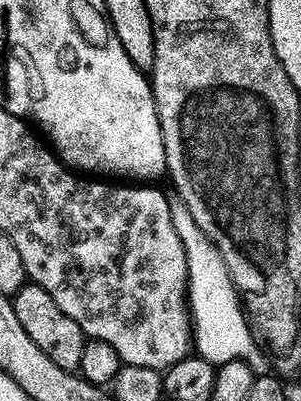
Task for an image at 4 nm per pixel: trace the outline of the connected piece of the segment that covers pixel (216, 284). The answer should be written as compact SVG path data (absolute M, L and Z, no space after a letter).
M170 200L169 206L171 223L175 223L175 231L179 239L183 239L183 251L187 255L187 304L196 356L207 359L216 366L228 361L245 361L253 368L254 374L266 372L267 358L261 346L253 339L253 331L246 318L241 298L237 296L237 288L229 278L229 272L219 251L211 243L211 239L207 239L205 233L197 230L195 219L191 219L191 211L187 211L181 200Z

